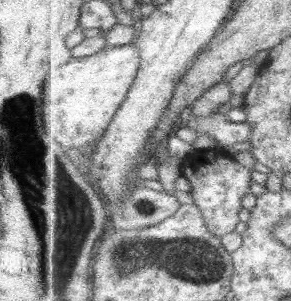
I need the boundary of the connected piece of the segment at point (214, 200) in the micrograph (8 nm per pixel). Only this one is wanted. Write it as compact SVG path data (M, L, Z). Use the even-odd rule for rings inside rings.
M218 152L216 158L206 158L200 163L195 161L191 165L182 166L182 170L184 177L191 181L191 195L207 218L207 226L211 227L211 231L220 238L234 232L241 223L239 213L243 207L243 199L252 191L254 168L245 167L232 155Z

